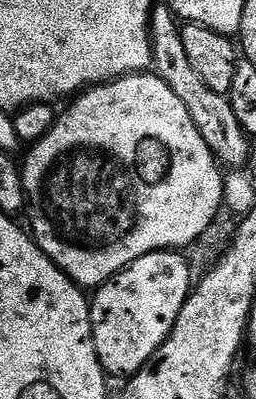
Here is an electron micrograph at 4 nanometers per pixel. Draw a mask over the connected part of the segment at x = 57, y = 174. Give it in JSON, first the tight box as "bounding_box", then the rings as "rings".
{"bounding_box":[21,71,225,291],"rings":[[[146,71],[144,73],[133,73],[129,77],[121,77],[117,81],[109,81],[106,85],[95,85],[92,89],[84,90],[72,98],[68,102],[69,110],[66,113],[62,112],[57,118],[55,127],[47,134],[43,135],[43,139],[32,142],[29,154],[26,152],[23,157],[23,164],[21,165],[21,178],[25,184],[25,196],[27,198],[27,218],[33,224],[33,229],[31,228],[31,236],[37,245],[43,250],[45,254],[53,260],[53,262],[62,269],[68,277],[75,282],[78,287],[85,291],[93,291],[98,287],[105,284],[106,281],[111,280],[117,273],[122,273],[123,270],[128,267],[131,263],[135,263],[139,259],[143,259],[143,255],[151,255],[152,253],[159,253],[162,251],[185,251],[188,250],[188,245],[193,245],[209,228],[213,225],[213,220],[217,217],[217,212],[223,209],[224,202],[224,189],[225,189],[225,180],[223,176],[222,166],[219,164],[217,158],[214,156],[212,150],[209,149],[208,144],[204,142],[203,135],[201,130],[197,129],[195,123],[192,121],[192,117],[187,111],[187,107],[183,105],[183,100],[179,99],[178,95],[175,95],[175,91],[168,86],[168,83],[164,81],[161,77],[157,75],[156,72]]]}

